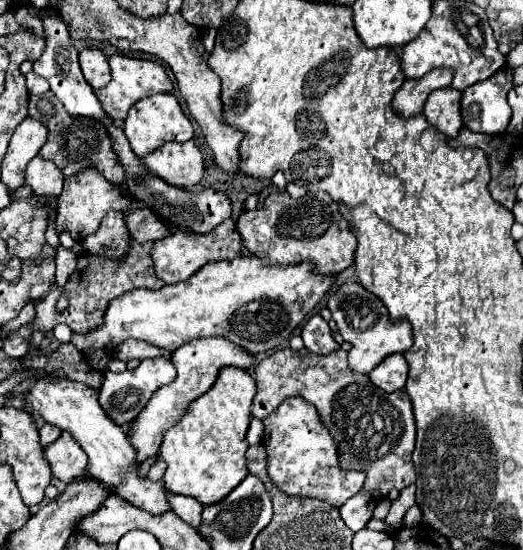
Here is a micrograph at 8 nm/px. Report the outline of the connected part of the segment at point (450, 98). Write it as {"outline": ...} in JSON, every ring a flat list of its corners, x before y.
{"outline":[[453,87,437,89,427,97,427,103,423,107,423,115,427,117,427,121,447,137,455,137,463,127,461,95,463,91,457,91]]}

